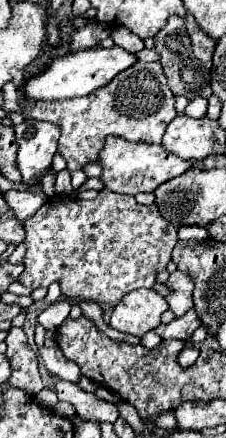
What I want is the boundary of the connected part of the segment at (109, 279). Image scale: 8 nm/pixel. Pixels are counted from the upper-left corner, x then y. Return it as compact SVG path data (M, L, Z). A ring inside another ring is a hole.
M103 188L95 200L79 200L69 196L51 196L41 210L25 222L27 254L25 270L19 276L19 282L33 288L47 288L53 282L59 282L65 300L89 300L97 304L115 306L119 300L137 288L153 288L159 272L167 270L171 262L171 250L177 244L177 228L163 220L159 208L141 206L133 196L123 196Z

